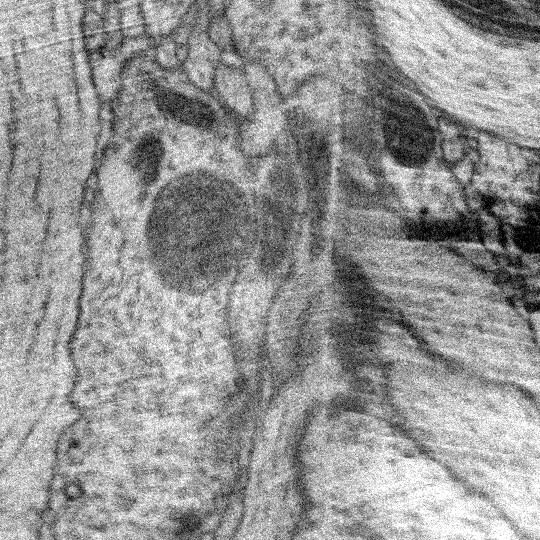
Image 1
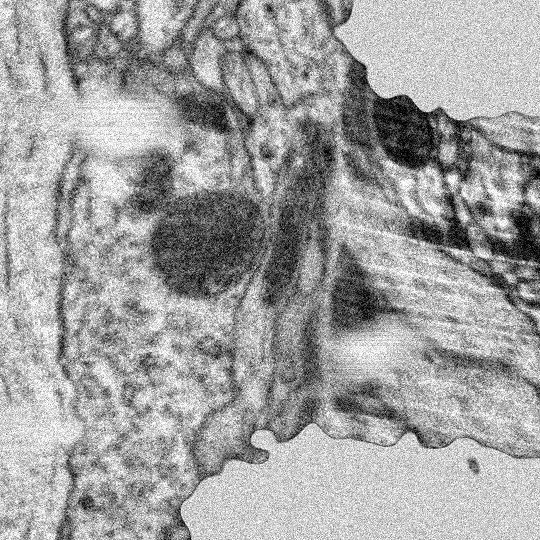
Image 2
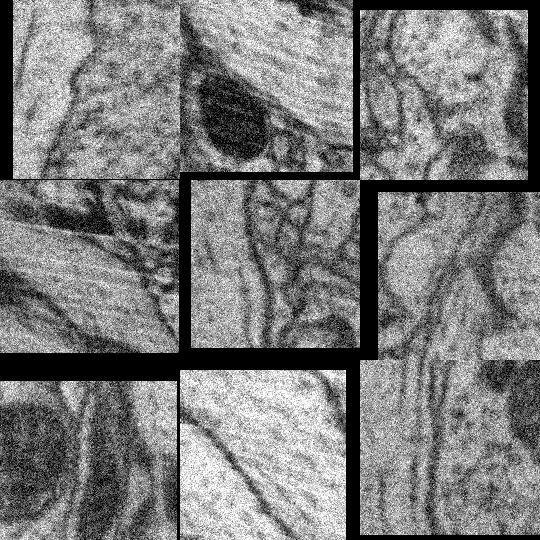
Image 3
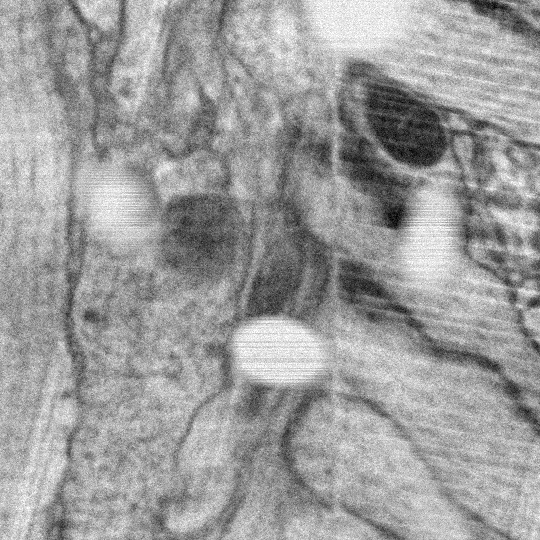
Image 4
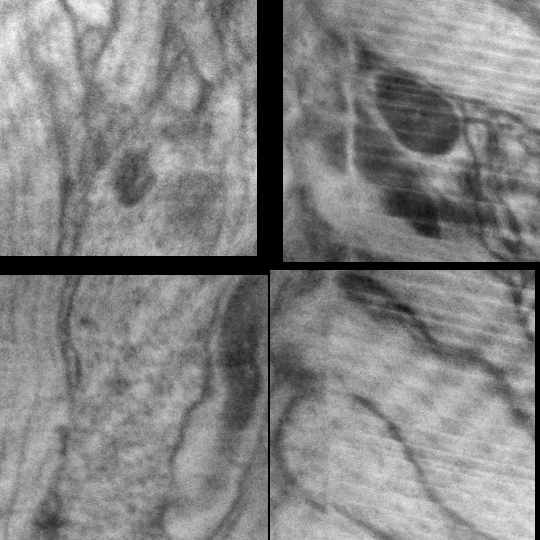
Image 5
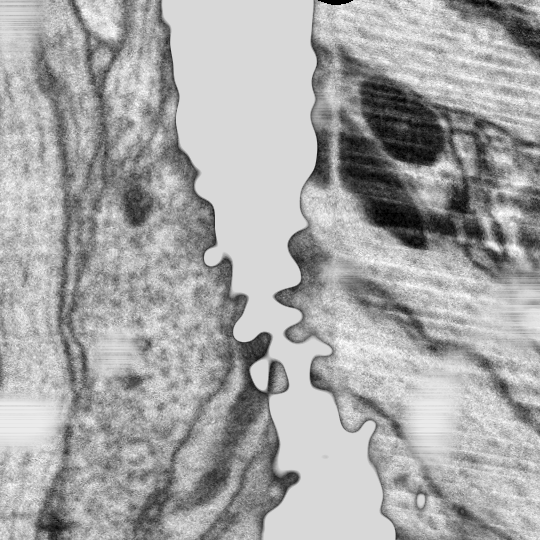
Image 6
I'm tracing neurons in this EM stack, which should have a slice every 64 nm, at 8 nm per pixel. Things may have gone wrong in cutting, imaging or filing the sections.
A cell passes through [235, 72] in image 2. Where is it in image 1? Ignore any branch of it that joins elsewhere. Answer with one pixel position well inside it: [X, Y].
[231, 86]

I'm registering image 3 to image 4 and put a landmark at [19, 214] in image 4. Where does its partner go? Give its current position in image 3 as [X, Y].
[385, 378]

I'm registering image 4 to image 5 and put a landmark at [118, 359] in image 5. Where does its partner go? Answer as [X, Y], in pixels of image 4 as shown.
[131, 353]

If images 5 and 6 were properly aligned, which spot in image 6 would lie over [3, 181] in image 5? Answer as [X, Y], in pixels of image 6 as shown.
[8, 197]

